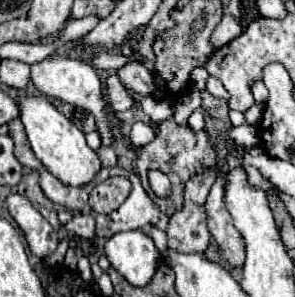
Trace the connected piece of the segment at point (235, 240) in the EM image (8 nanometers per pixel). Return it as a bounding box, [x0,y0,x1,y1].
[207,170,245,268]

